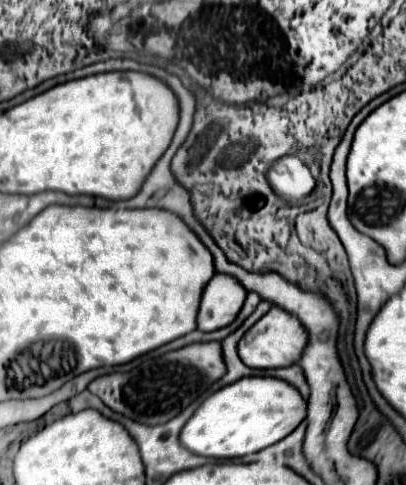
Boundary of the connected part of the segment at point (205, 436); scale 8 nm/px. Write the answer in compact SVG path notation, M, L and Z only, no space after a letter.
M250 376L208 396L180 432L182 446L210 458L240 458L260 452L286 438L308 414L308 402L288 382L270 376Z

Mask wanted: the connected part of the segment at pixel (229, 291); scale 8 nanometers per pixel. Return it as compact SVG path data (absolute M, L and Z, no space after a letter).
M214 274L202 294L198 330L210 332L228 326L240 312L248 290L230 274Z

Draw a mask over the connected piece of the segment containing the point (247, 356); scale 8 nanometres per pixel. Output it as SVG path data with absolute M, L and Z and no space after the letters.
M272 306L268 314L264 314L242 336L238 344L238 354L242 362L250 368L286 368L286 366L296 364L296 360L302 358L302 350L306 348L306 342L308 342L308 330L302 326L302 322L294 314L278 306Z

